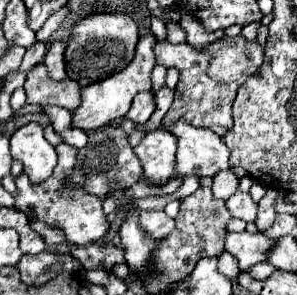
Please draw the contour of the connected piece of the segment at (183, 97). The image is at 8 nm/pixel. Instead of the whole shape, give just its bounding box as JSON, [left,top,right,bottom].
[155,35,263,137]

